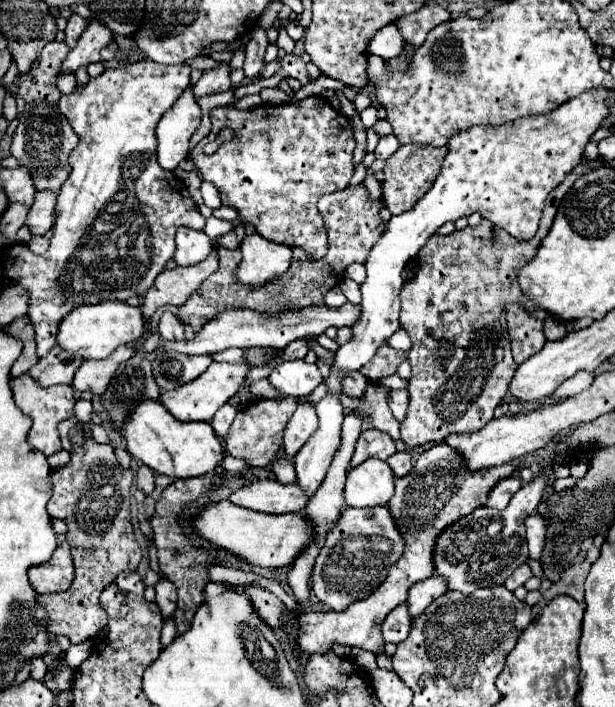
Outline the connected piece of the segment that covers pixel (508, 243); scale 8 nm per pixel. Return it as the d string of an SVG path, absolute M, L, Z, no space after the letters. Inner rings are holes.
M581 161L573 171L569 171L569 173L565 175L563 183L557 185L557 187L549 193L549 197L547 197L547 201L545 201L545 207L543 207L543 217L541 217L541 223L539 223L539 231L537 231L537 235L535 235L533 239L529 239L529 241L515 239L513 235L509 235L509 233L503 231L501 227L495 227L491 221L483 219L477 227L465 227L465 229L453 231L453 233L449 233L449 235L431 235L431 239L419 249L419 253L417 253L417 265L419 265L419 267L417 267L415 277L409 279L409 281L405 281L405 285L403 285L403 291L401 291L401 315L399 315L401 325L407 329L407 333L409 333L409 337L411 337L409 363L411 363L411 367L413 367L413 369L411 369L409 387L407 387L407 391L411 393L411 397L409 397L409 409L407 409L405 419L401 421L401 439L403 439L403 443L405 443L407 447L419 447L419 445L427 445L427 443L429 443L429 445L443 443L445 437L451 435L451 433L477 433L481 427L485 427L487 421L493 419L493 411L495 411L495 407L501 403L501 399L505 397L507 385L509 385L509 381L511 381L511 375L513 375L515 369L517 369L517 363L513 361L511 347L509 347L509 335L507 335L507 305L509 305L509 303L519 303L519 305L525 307L525 311L527 311L529 315L533 315L533 317L537 317L537 319L545 319L545 317L547 317L547 311L535 307L535 305L521 293L519 283L517 283L517 271L519 271L523 265L527 265L527 261L531 261L531 257L535 255L535 251L537 251L541 239L549 233L551 223L553 223L553 217L555 217L555 213L557 213L557 207L559 207L559 201L563 199L563 195L573 187L575 179L579 179L579 177L585 175L585 173L589 173L591 169L593 169L593 167L591 167L589 161ZM439 339L447 339L447 341L453 341L453 343L455 343L453 359L451 359L451 363L447 363L447 365L437 365L437 363L435 363L435 351L437 351L437 341L439 341Z

